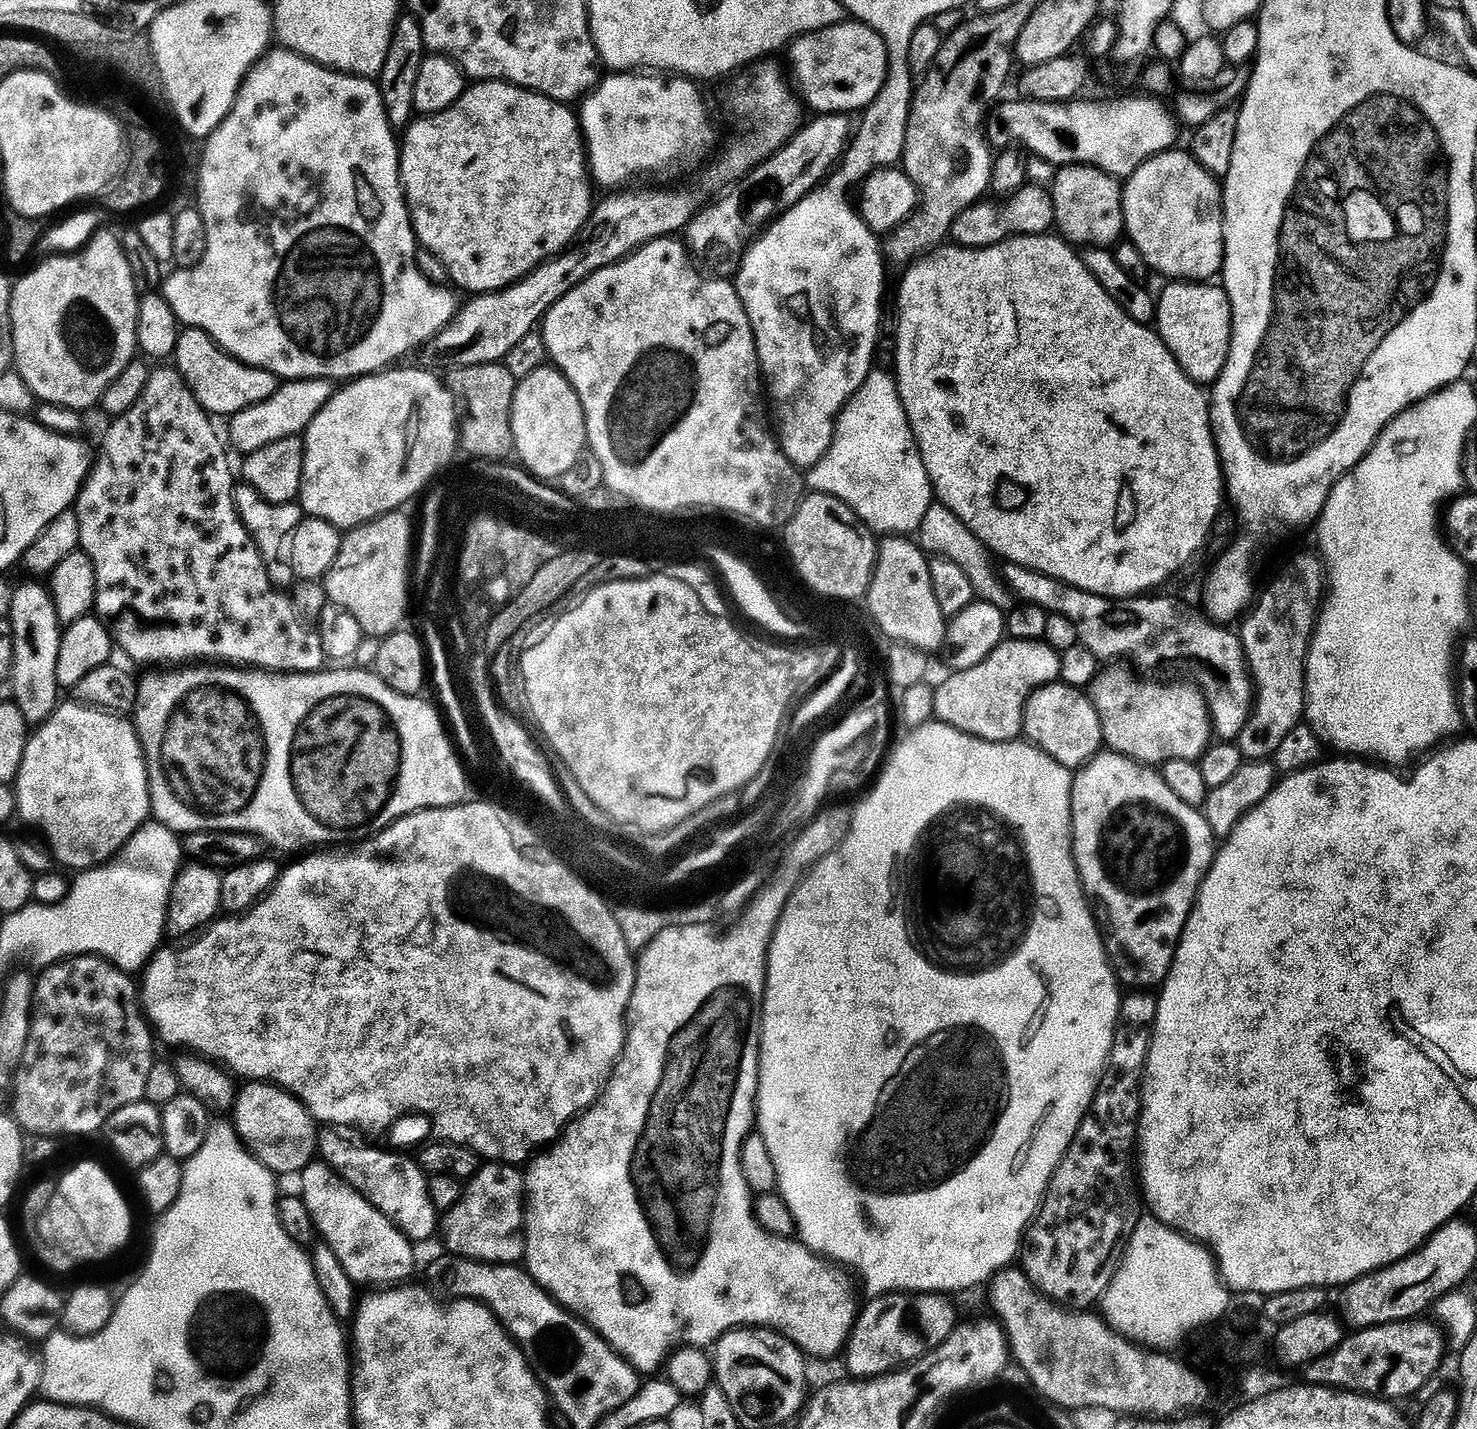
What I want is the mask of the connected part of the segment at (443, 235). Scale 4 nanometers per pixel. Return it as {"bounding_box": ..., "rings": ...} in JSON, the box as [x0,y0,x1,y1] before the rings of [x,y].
{"bounding_box":[400,82,594,294],"rings":[[[503,82],[473,83],[461,96],[460,101],[445,112],[416,118],[409,126],[408,133],[402,136],[400,144],[400,183],[404,185],[404,198],[408,201],[408,214],[416,239],[424,250],[432,252],[441,260],[447,272],[447,279],[457,289],[465,288],[468,294],[498,292],[501,288],[509,288],[514,282],[533,272],[539,264],[551,260],[553,256],[559,256],[571,245],[577,234],[583,230],[584,223],[592,217],[594,207],[594,188],[585,164],[586,145],[577,113],[569,105],[559,104],[539,92],[529,92],[526,88]]]}

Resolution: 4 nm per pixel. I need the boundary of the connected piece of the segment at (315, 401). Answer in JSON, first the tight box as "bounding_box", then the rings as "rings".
{"bounding_box":[227,378,337,454],"rings":[[[318,378],[281,383],[276,392],[270,394],[270,398],[230,417],[227,424],[228,436],[233,444],[231,447],[236,447],[240,454],[247,454],[262,450],[262,446],[270,446],[270,442],[282,442],[282,438],[300,436],[308,431],[310,422],[314,422],[322,406],[330,402],[330,398],[337,390],[337,385],[333,381]]]}

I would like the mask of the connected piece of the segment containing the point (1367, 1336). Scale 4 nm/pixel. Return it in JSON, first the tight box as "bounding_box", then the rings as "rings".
{"bounding_box":[1303,1319,1446,1402],"rings":[[[1424,1319],[1395,1320],[1392,1324],[1376,1324],[1372,1328],[1353,1331],[1345,1335],[1341,1343],[1325,1356],[1307,1361],[1305,1368],[1308,1369],[1305,1370],[1303,1379],[1310,1384],[1319,1384],[1321,1388],[1362,1392],[1369,1396],[1400,1402],[1403,1396],[1412,1396],[1419,1388],[1427,1386],[1428,1379],[1439,1370],[1440,1359],[1444,1356],[1446,1337],[1443,1331],[1431,1319]]]}

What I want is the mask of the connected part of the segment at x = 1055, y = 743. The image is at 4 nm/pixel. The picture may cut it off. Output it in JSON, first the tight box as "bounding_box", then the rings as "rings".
{"bounding_box":[1023,682,1104,770],"rings":[[[1059,682],[1035,689],[1025,704],[1023,735],[1037,748],[1042,749],[1054,762],[1069,770],[1079,770],[1088,761],[1096,757],[1096,753],[1104,748],[1102,722],[1098,722],[1098,710],[1094,710],[1091,699],[1081,689],[1072,688]]]}

